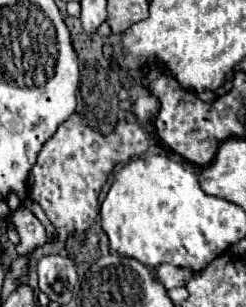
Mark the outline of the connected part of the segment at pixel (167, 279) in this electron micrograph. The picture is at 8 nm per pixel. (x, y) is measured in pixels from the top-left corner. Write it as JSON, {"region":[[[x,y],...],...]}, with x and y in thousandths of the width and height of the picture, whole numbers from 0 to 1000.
{"region":[[[646,863],[646,870],[622,870],[614,876],[630,889],[630,902],[646,909],[646,922],[671,935],[671,941],[695,941],[695,935],[744,935],[752,915],[768,902],[785,902],[793,889],[768,889],[760,876],[720,876],[711,863]]]}

